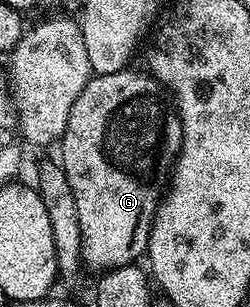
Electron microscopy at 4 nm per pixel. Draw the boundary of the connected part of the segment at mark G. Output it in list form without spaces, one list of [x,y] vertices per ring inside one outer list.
[[[131,71],[92,75],[77,102],[73,102],[73,110],[69,110],[69,122],[63,131],[61,167],[69,178],[73,198],[77,202],[83,263],[88,269],[120,268],[136,263],[146,253],[151,223],[155,221],[155,212],[161,199],[159,183],[162,180],[164,183],[169,170],[174,169],[175,159],[179,157],[183,145],[183,127],[167,89],[146,71]]]

